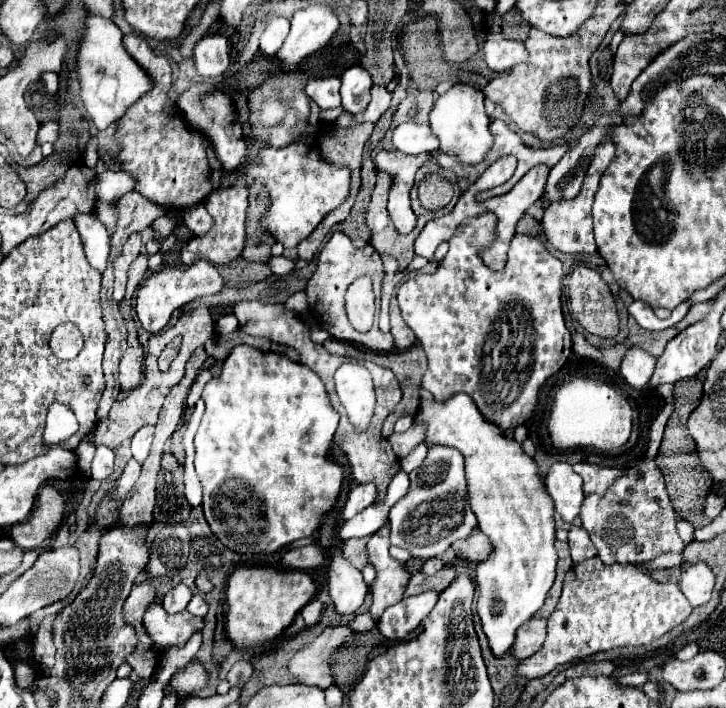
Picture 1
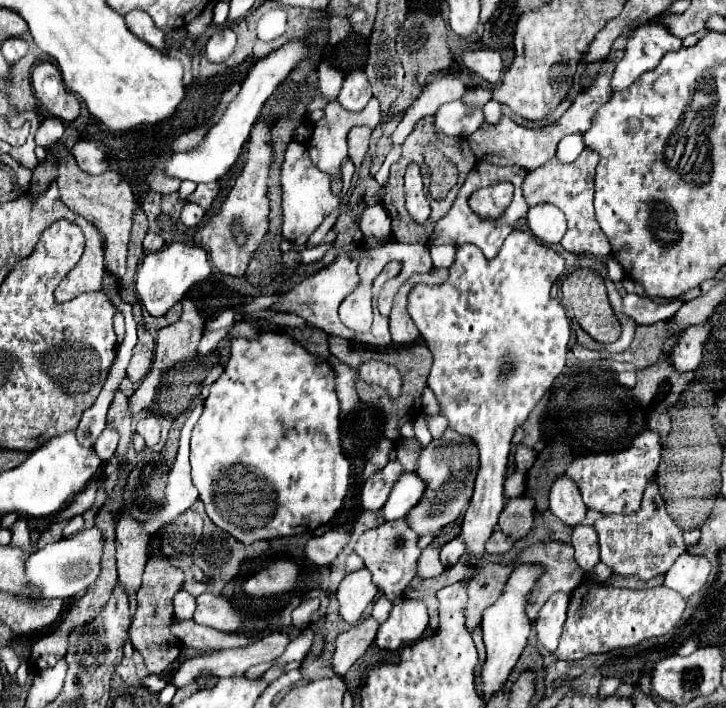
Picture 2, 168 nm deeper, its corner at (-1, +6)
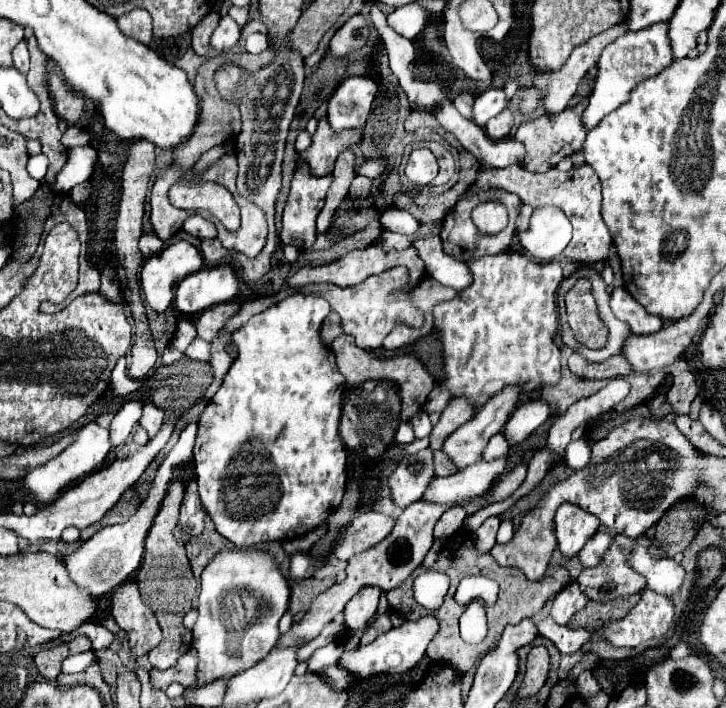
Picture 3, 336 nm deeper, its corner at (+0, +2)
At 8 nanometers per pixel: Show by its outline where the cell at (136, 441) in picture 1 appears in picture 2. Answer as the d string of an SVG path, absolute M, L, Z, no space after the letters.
M147 416L147 418L141 418L137 422L137 432L145 438L145 444L151 448L159 442L159 434L161 434L161 424L155 416Z

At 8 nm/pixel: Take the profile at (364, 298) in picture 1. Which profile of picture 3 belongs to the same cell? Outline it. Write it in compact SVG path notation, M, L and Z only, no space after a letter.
M368 246L368 248L362 248L362 250L352 250L348 252L344 258L340 258L338 262L332 262L332 264L326 264L326 266L318 266L318 268L300 268L290 280L288 284L290 286L306 286L306 284L318 284L318 282L332 282L332 284L360 284L362 280L366 280L368 276L374 276L374 274L380 274L388 268L394 268L394 266L406 266L408 268L408 274L410 274L410 280L412 284L420 284L420 280L424 278L424 266L422 266L422 260L418 258L416 250L410 246L406 250L400 250L400 252L382 252L378 246Z

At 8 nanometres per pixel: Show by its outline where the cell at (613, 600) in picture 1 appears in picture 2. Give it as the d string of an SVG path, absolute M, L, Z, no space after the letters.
M583 582L573 592L567 622L563 626L559 650L555 652L555 656L557 660L579 660L587 654L631 648L647 638L665 636L679 622L683 610L685 600L675 594L675 590L667 590L667 586L657 586L649 590L615 590Z

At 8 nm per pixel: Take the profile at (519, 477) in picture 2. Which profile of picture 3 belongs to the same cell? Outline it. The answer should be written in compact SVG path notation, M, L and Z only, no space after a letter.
M490 516L484 520L484 524L472 534L474 548L481 553L487 553L496 544L496 532L500 526L500 516Z

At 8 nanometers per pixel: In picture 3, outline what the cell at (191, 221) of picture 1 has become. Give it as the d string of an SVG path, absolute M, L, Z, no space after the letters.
M194 214L190 218L184 220L184 232L196 236L196 238L214 238L216 236L216 228L214 224L206 218L206 216L200 216L200 214Z

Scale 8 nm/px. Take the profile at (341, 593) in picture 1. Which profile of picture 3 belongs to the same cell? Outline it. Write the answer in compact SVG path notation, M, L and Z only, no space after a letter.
M364 586L358 594L354 594L354 598L350 598L350 602L344 606L346 626L350 630L366 628L366 624L378 610L380 594L382 594L382 590L378 590L374 586Z

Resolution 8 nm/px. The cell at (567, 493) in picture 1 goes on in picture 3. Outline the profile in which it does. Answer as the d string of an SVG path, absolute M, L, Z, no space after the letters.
M564 502L554 516L558 548L564 556L576 556L586 540L598 530L600 520L594 514L584 512L580 506Z

